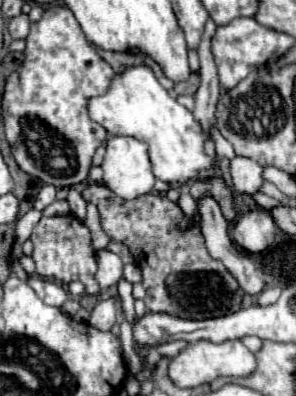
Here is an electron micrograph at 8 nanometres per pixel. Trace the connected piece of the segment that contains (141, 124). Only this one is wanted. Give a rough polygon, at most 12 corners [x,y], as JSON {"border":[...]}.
{"border":[[148,65],[88,101],[110,135],[150,147],[154,175],[194,181],[204,131]]}

